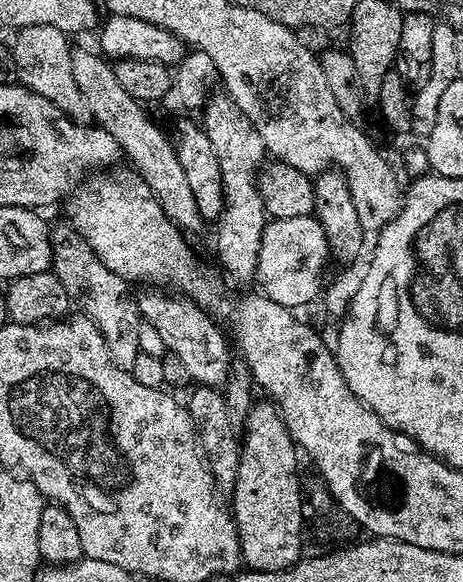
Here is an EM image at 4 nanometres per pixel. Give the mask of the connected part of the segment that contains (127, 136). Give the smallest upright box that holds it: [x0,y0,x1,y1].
[72,51,206,233]

